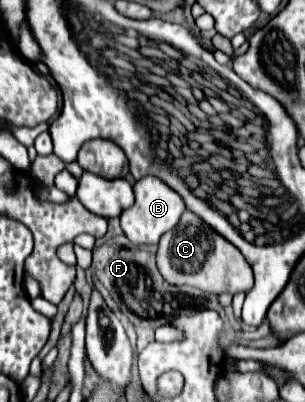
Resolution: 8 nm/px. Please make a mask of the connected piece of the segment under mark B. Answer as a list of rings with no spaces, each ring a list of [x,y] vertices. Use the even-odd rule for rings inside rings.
[[[156,176],[140,178],[134,184],[134,196],[136,196],[134,206],[120,214],[120,226],[132,244],[156,244],[162,238],[162,234],[166,234],[178,224],[180,216],[186,210],[184,200]]]

